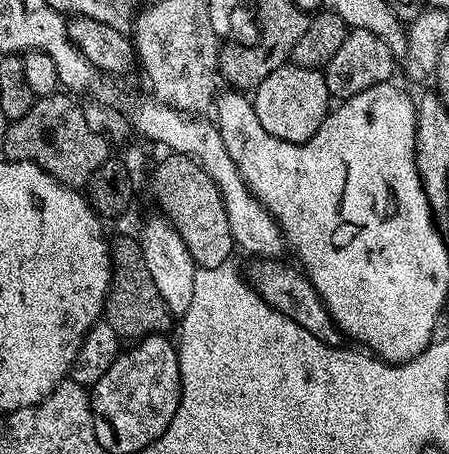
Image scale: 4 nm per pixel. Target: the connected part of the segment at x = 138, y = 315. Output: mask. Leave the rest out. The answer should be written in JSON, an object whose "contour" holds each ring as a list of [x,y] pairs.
{"contour":[[[138,238],[119,239],[116,243],[114,240],[109,250],[113,274],[111,289],[107,292],[106,323],[113,325],[113,329],[123,341],[138,341],[146,335],[170,332],[170,327],[171,330],[173,327],[171,310],[165,305],[165,301],[161,301],[157,293],[157,285],[153,285],[153,276],[145,265],[145,257],[139,248]]]}

